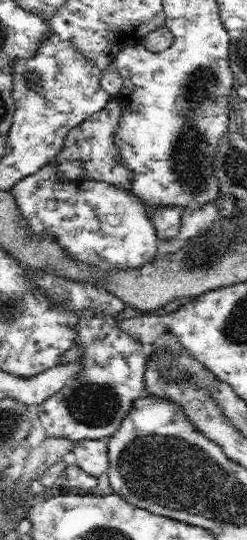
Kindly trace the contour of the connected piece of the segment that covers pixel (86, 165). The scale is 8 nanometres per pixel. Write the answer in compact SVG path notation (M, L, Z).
M110 95L109 102L104 109L93 113L81 124L73 127L65 137L62 151L54 158L52 164L59 164L63 160L82 160L83 175L87 179L107 182L121 191L132 190L133 174L125 168L125 163L121 159L121 153L117 153L117 143L115 143L115 132L119 128L121 120L121 103L116 95Z

